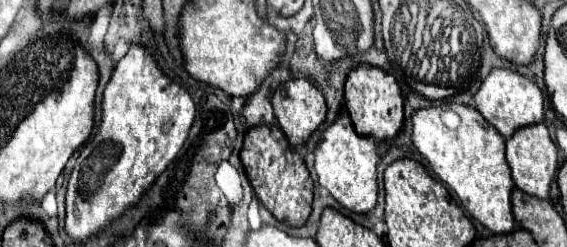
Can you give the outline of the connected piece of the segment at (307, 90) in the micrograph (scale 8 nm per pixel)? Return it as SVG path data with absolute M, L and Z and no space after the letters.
M309 79L287 81L273 93L271 103L291 147L303 145L325 121L327 107L323 93Z

